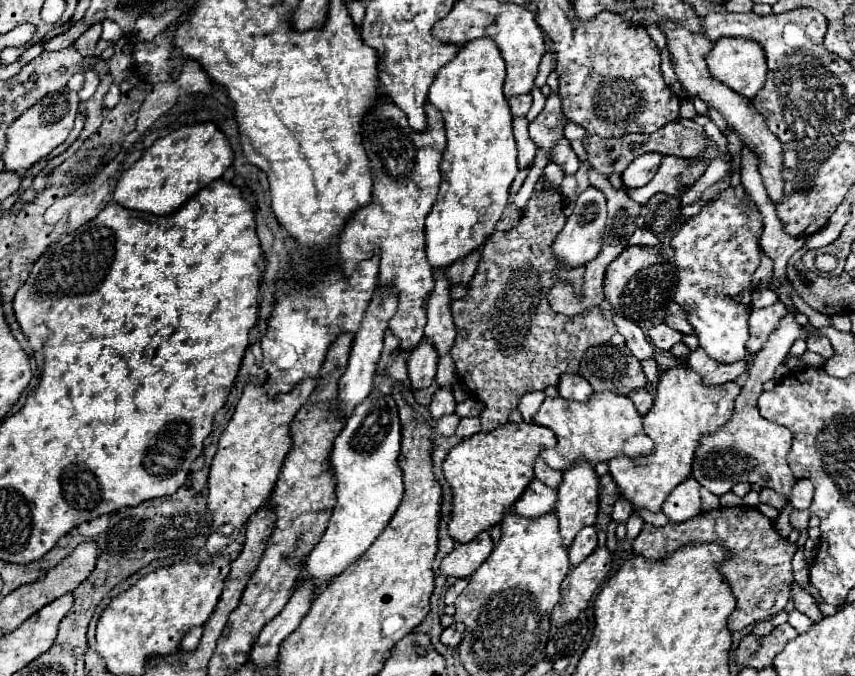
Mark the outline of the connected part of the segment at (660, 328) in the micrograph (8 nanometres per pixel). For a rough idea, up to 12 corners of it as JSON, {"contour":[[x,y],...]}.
{"contour":[[666,324],[652,326],[648,336],[660,350],[670,350],[682,342],[678,330]]}

